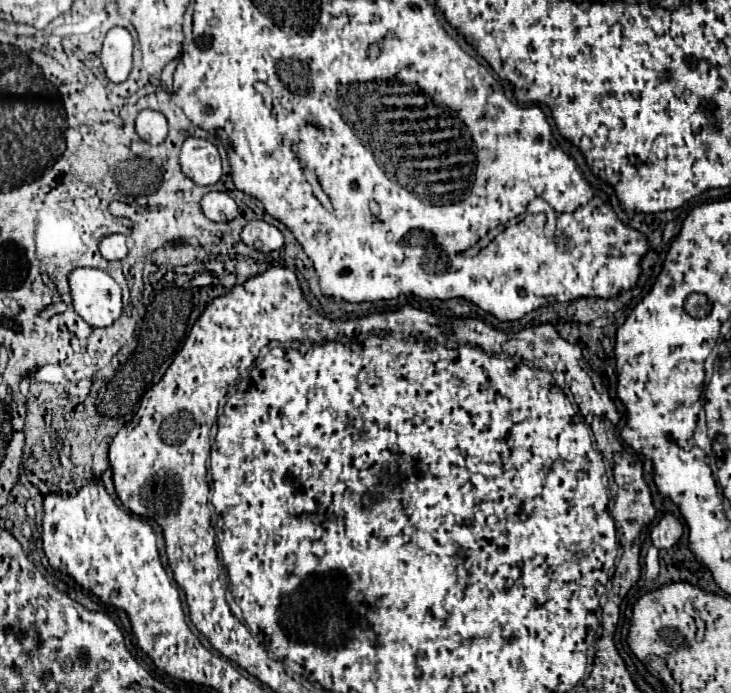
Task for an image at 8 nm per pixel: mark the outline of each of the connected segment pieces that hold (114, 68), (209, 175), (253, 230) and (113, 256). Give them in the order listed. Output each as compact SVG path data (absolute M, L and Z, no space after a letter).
M111 28L107 32L101 50L101 62L111 82L119 84L127 80L131 72L131 52L133 52L131 34L125 28Z
M187 138L179 164L183 174L199 186L213 186L221 178L221 158L217 148L203 138Z
M263 220L249 222L241 232L241 240L243 240L243 244L247 244L249 248L259 250L259 252L273 252L283 246L281 232Z
M111 234L105 236L99 244L101 256L105 260L123 260L127 256L127 244L125 244L125 236L123 234Z

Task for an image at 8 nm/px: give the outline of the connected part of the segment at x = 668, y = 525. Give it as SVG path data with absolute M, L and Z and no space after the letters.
M665 514L663 520L651 530L651 542L655 548L671 548L683 534L683 524L673 516Z

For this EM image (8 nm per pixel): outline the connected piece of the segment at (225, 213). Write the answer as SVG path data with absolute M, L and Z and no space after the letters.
M209 192L201 198L205 218L213 222L229 222L237 216L237 204L227 192Z

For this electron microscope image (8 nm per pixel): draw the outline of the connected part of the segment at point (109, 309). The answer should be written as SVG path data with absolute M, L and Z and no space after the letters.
M75 268L69 274L75 312L93 328L111 326L121 316L119 284L97 268Z

